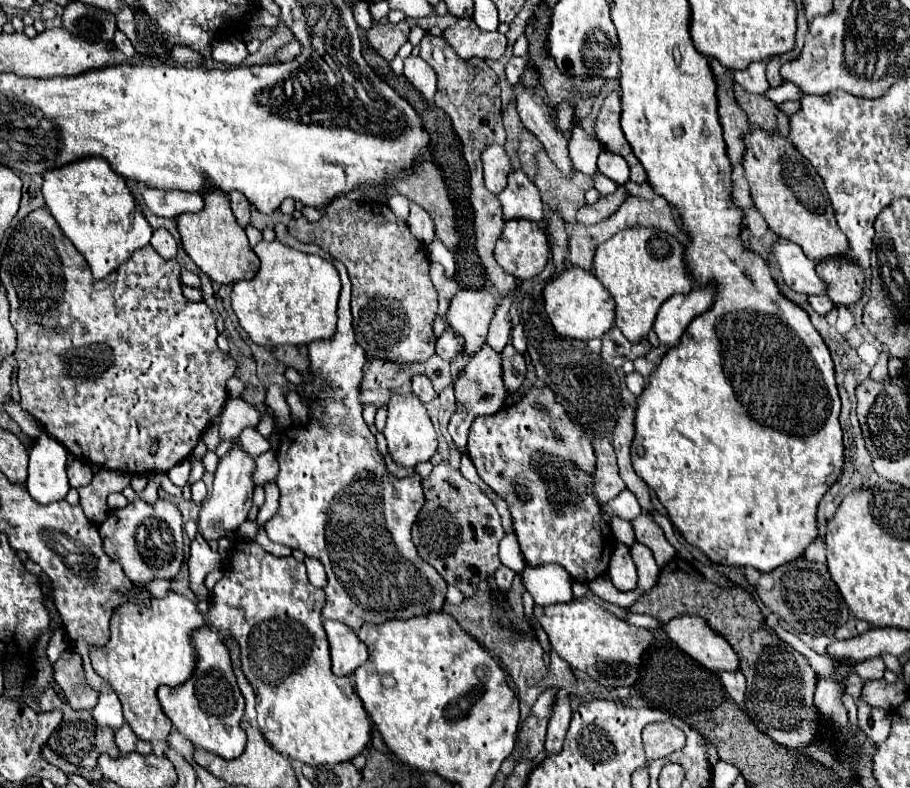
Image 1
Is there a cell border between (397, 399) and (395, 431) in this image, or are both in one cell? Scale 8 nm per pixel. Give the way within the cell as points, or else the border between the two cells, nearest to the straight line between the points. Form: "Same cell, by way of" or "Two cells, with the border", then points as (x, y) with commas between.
Same cell, by way of (404, 416)

